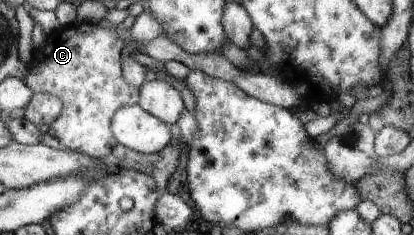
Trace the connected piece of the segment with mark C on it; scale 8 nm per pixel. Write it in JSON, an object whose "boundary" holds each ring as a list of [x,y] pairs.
{"boundary":[[[97,23],[59,26],[46,34],[46,41],[34,50],[34,59],[30,62],[23,82],[35,93],[47,93],[59,98],[63,110],[59,118],[49,125],[48,132],[57,138],[62,146],[83,153],[91,158],[110,160],[113,148],[118,142],[112,133],[112,118],[116,110],[138,103],[140,92],[126,81],[122,71],[121,55],[125,51],[125,42],[114,29],[99,27]]]}

